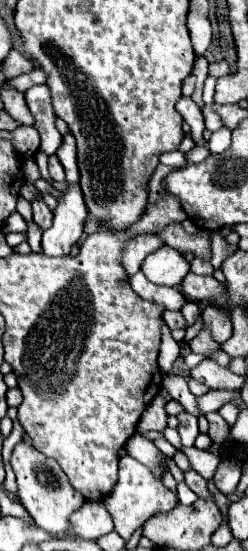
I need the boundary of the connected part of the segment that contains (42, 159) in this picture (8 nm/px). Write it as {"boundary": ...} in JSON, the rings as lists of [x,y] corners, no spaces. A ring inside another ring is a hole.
{"boundary":[[[38,150],[35,155],[35,161],[39,167],[41,178],[43,178],[48,183],[51,184],[52,180],[51,180],[50,175],[48,173],[48,155],[46,155],[44,152]]]}

